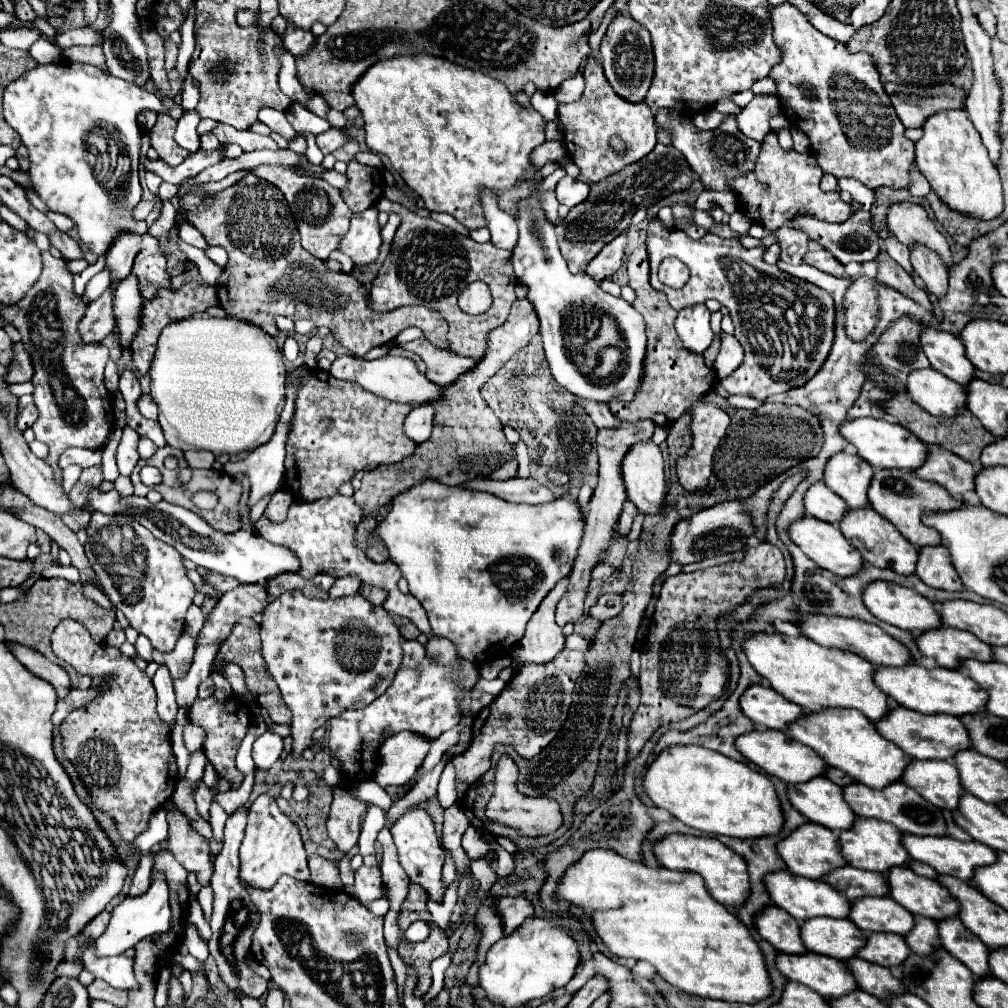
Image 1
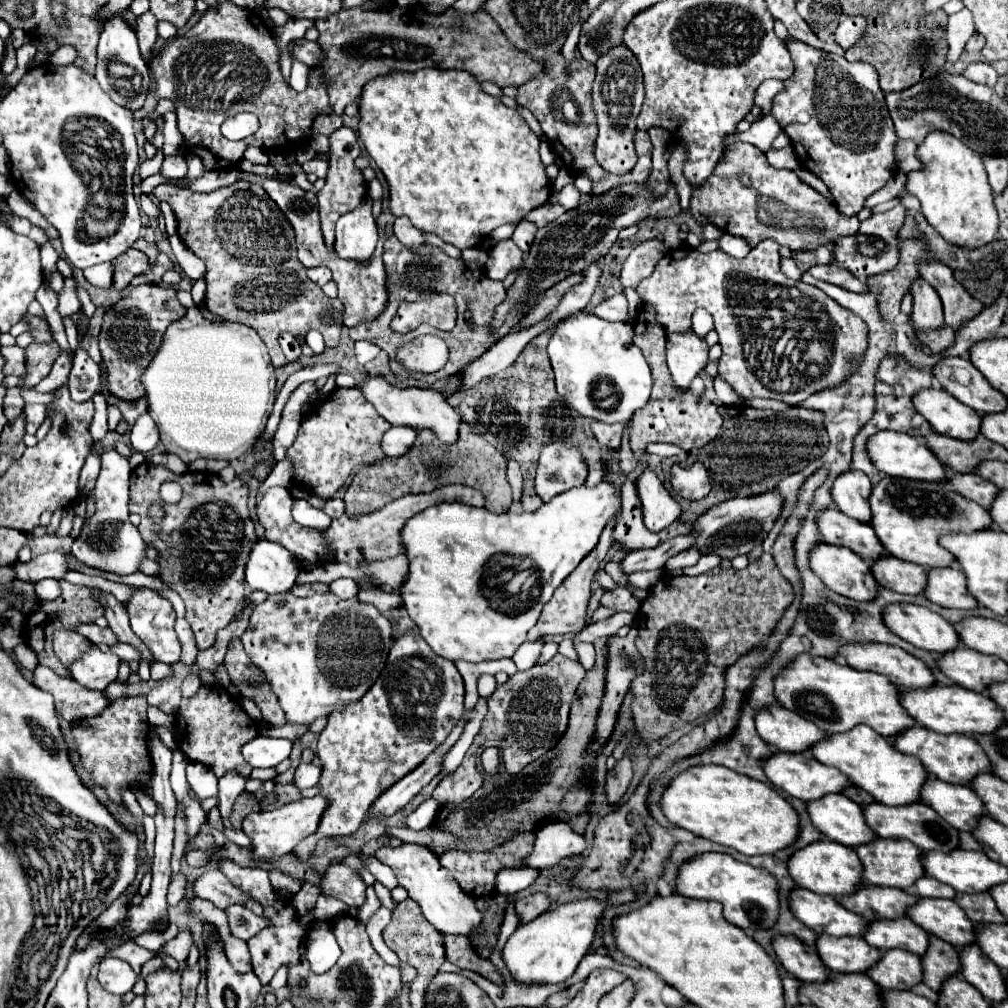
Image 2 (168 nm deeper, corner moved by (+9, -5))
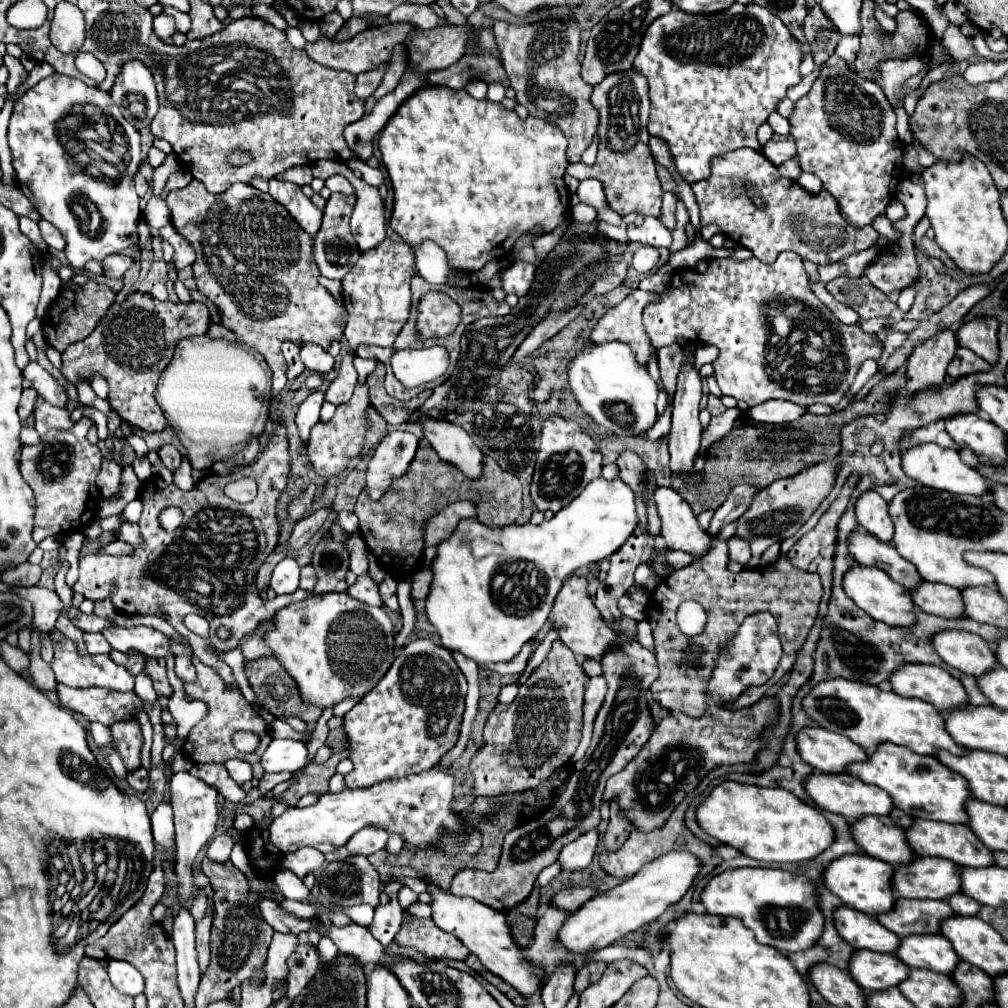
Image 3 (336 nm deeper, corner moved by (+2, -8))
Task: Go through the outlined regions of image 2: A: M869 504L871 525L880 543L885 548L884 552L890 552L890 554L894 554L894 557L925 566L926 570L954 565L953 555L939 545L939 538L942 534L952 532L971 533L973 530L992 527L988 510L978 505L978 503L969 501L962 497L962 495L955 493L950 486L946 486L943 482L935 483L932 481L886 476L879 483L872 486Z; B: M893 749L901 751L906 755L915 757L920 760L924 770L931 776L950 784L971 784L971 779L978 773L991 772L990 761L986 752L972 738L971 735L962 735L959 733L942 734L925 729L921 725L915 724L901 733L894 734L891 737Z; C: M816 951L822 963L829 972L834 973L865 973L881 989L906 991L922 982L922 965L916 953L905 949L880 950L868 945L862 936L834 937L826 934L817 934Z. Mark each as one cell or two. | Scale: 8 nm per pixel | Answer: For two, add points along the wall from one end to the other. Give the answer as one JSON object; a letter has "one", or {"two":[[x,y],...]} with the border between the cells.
{"A":"one","B":"one","C":{"two":[[881,950],[877,959],[865,972]]}}

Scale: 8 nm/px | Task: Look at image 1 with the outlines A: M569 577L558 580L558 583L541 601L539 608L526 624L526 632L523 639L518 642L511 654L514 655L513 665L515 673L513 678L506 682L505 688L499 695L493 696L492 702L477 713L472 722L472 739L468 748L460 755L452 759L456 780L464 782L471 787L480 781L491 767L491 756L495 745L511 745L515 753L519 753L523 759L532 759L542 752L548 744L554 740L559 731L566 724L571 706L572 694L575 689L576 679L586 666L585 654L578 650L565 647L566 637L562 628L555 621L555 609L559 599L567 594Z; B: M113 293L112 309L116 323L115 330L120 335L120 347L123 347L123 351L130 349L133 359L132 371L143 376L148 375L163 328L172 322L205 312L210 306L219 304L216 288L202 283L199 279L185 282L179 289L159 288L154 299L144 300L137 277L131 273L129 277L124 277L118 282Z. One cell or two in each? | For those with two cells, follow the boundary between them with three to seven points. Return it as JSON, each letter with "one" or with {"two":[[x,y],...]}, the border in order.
{"A":{"two":[[565,647],[549,661],[544,663],[527,662],[521,664],[515,670]]},"B":{"two":[[144,300],[141,306],[141,325],[130,342],[130,348]]}}

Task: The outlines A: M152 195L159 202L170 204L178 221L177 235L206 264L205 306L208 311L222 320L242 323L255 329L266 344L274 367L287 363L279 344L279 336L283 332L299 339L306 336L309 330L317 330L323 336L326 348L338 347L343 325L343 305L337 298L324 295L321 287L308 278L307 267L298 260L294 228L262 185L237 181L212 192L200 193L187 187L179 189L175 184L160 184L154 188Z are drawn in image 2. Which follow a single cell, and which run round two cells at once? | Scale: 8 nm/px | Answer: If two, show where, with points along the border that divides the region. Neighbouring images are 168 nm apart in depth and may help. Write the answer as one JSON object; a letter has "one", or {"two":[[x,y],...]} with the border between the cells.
{"A":"one"}

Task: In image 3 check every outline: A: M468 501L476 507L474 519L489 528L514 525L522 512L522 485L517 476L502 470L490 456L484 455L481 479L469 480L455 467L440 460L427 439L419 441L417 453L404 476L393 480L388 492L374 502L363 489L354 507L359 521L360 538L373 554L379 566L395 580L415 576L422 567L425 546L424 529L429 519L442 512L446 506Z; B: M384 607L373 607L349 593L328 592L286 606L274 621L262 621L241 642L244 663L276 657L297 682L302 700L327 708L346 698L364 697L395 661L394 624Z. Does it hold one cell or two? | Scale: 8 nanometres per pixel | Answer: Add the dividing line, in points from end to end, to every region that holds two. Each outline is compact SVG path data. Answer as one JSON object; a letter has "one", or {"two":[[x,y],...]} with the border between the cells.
{"A":"one","B":{"two":[[274,621],[273,628],[263,639],[272,650],[274,656]]}}

